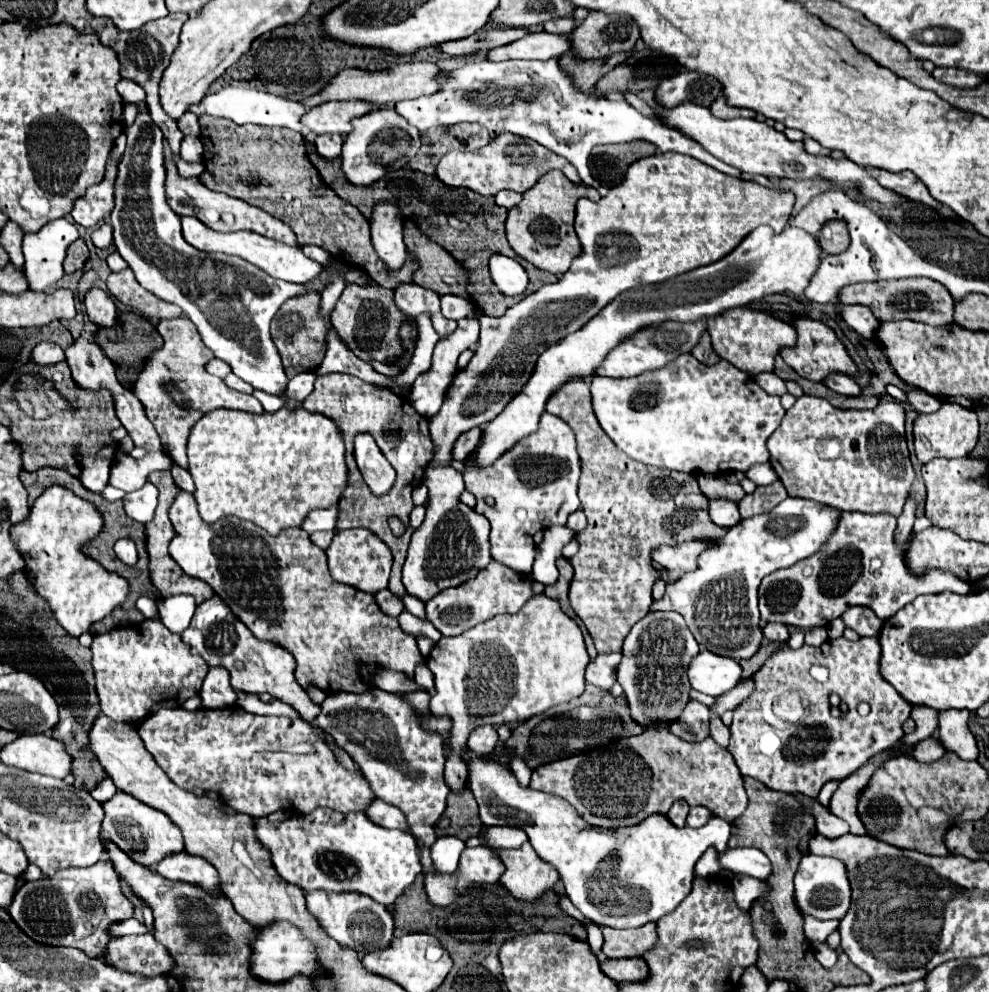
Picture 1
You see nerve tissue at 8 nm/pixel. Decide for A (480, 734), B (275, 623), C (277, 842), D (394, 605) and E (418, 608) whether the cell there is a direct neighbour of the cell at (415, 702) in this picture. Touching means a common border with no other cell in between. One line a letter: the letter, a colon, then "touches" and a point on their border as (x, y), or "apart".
A: apart
B: touches (352, 691)
C: touches (413, 835)
D: apart
E: apart

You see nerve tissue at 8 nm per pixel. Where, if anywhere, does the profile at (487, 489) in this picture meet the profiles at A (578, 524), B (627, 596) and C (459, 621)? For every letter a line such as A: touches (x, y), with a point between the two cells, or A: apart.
A: touches (571, 514)
B: touches (576, 450)
C: touches (510, 568)

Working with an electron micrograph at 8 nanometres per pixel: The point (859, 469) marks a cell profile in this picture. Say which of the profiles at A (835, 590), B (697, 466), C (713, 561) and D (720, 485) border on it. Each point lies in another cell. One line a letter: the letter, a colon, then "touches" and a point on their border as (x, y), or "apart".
A: touches (870, 514)
B: touches (771, 434)
C: touches (816, 501)
D: apart

